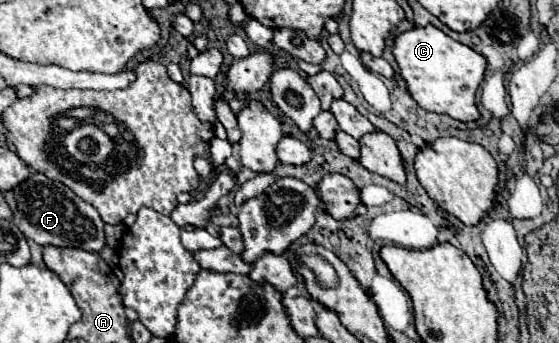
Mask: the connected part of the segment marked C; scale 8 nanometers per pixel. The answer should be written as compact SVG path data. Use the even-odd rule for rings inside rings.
M433 25L415 27L411 31L401 33L395 39L393 49L401 75L407 81L407 89L411 97L427 111L445 113L457 121L477 121L481 117L475 95L483 81L487 61L483 55L473 51L471 47L451 39L443 31Z

